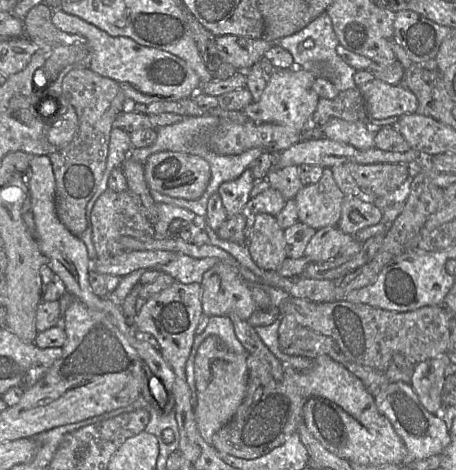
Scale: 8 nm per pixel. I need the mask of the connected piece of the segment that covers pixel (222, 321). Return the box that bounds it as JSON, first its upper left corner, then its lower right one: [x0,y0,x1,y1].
[186,315,247,408]

